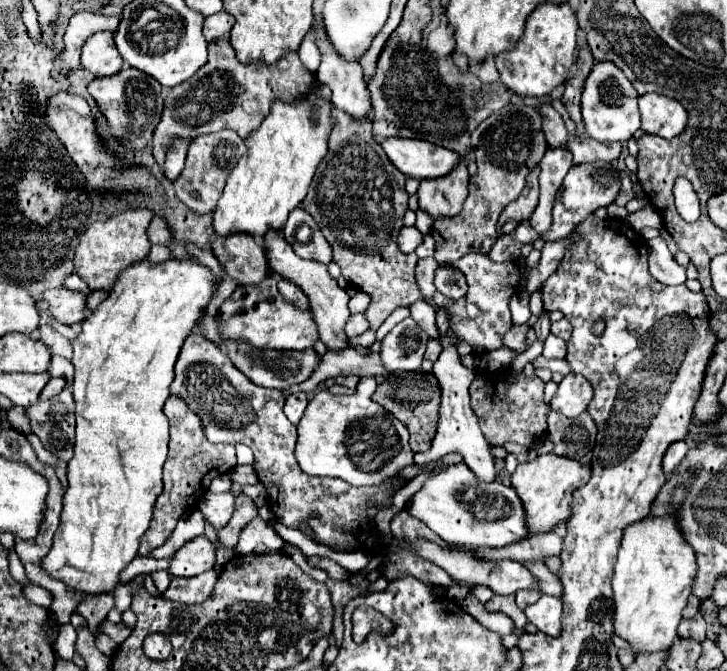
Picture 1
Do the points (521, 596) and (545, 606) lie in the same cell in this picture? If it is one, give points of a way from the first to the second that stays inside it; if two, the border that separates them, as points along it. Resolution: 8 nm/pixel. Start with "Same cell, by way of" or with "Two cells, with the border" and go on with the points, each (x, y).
Two cells, with the border (524, 610), (526, 609), (526, 607), (534, 605), (534, 603), (536, 603), (536, 601), (540, 599), (541, 594)

